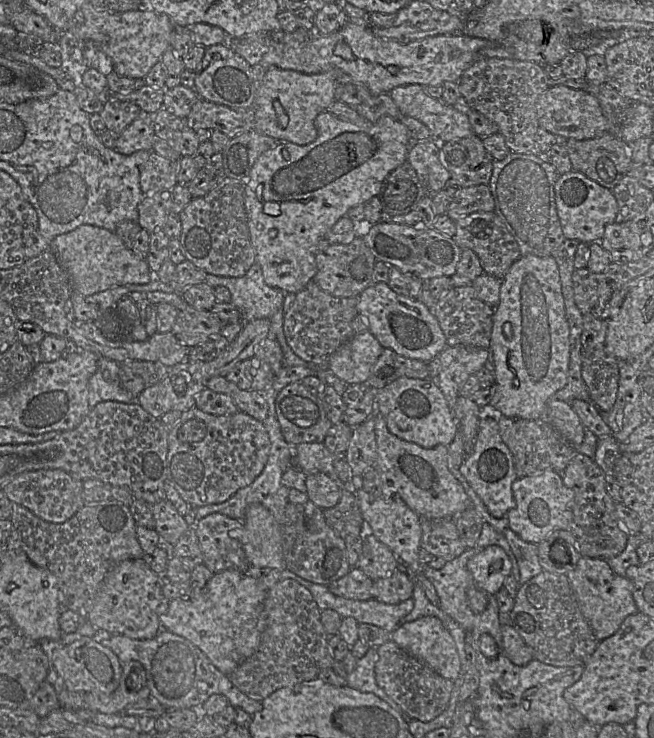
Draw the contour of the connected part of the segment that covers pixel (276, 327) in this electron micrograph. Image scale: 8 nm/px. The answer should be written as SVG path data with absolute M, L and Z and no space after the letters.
M257 263L252 265L247 273L242 277L223 277L207 274L205 282L212 288L222 286L229 290L231 294L230 303L237 307L237 309L240 311L243 324L256 319L268 319L270 321L271 331L282 349L283 367L304 366L316 371L316 374L319 371L329 370L327 366L312 367L312 365L301 359L293 352L286 340L283 330L285 314L283 303L286 293L280 289L270 287L264 282L261 267Z

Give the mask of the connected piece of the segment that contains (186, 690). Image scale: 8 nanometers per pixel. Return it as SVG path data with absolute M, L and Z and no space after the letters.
M167 630L161 631L152 639L138 640L124 635L111 635L101 643L111 649L120 662L140 662L147 674L150 696L165 709L192 709L201 705L213 694L225 696L229 705L241 708L249 715L262 709L262 703L247 697L231 680L220 672L208 657L189 640Z

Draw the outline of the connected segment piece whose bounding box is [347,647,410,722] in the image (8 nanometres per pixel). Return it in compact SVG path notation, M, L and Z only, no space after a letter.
M370 647L366 655L357 660L355 669L348 674L347 686L361 692L375 694L395 711L399 712L408 722L410 720L409 716L376 683L375 664L377 659L377 648Z

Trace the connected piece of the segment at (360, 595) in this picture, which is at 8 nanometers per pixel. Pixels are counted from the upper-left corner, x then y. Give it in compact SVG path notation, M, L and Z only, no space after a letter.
M352 568L345 576L328 585L337 596L354 600L375 598L375 581L366 576L359 568Z

